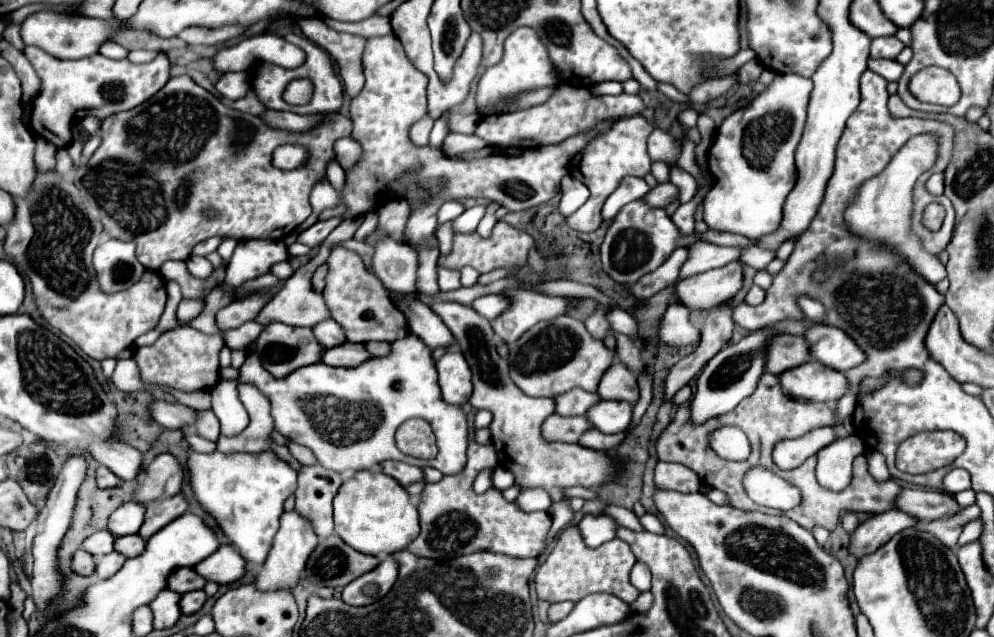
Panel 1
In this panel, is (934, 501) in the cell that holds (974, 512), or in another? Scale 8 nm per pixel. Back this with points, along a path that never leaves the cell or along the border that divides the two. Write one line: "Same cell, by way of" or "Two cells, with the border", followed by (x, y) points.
Two cells, with the border (918, 521), (935, 521), (941, 518), (954, 516), (955, 514), (957, 514), (958, 511), (961, 511), (962, 508)

